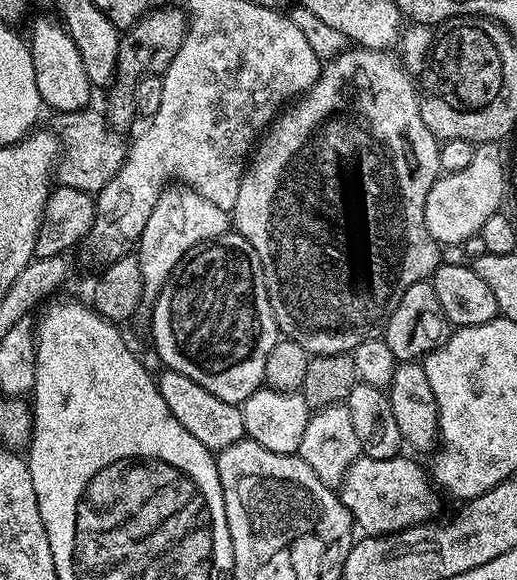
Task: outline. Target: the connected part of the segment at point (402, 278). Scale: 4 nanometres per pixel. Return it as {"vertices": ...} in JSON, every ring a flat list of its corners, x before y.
{"vertices":[[348,48,330,59,320,69,318,80,302,96,294,99,260,137,237,192,233,226,239,235,249,240,253,252,257,252,259,269,263,271,263,283,269,296,269,308,273,308,280,335,301,344,309,356,350,354,357,344,382,335,389,316,393,316,397,304,401,304,401,296,405,296,413,284,428,281,441,265,441,247,433,240,433,236,429,236,429,228,425,228,425,196,429,196,429,188,433,188,441,173,440,139,429,132,429,128,425,128,425,120,421,120,416,79,403,67,402,61,393,55,386,50]]}

